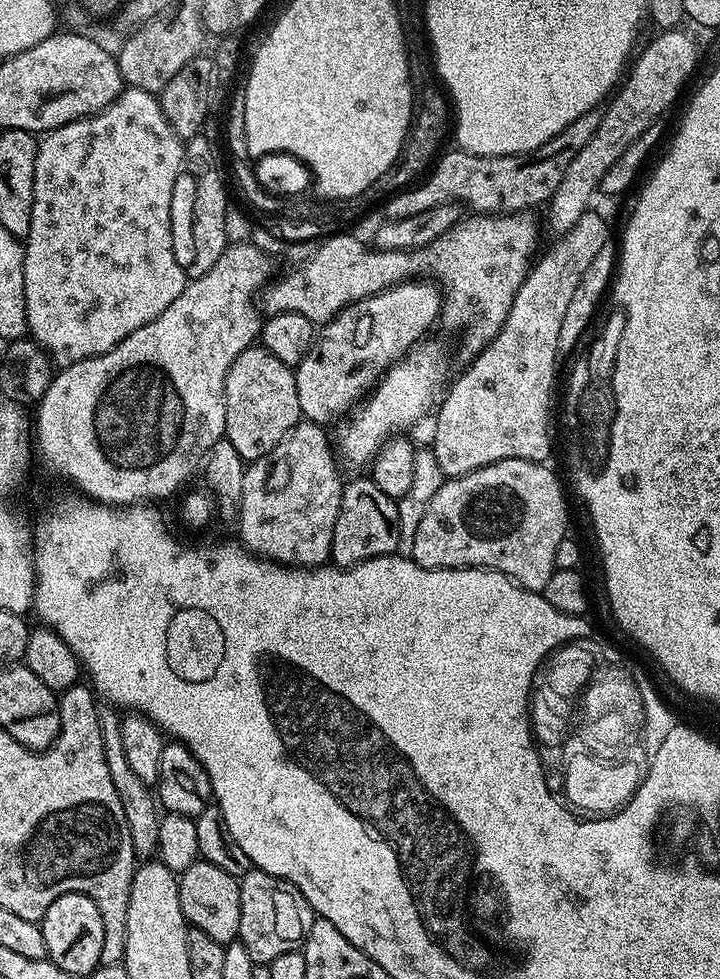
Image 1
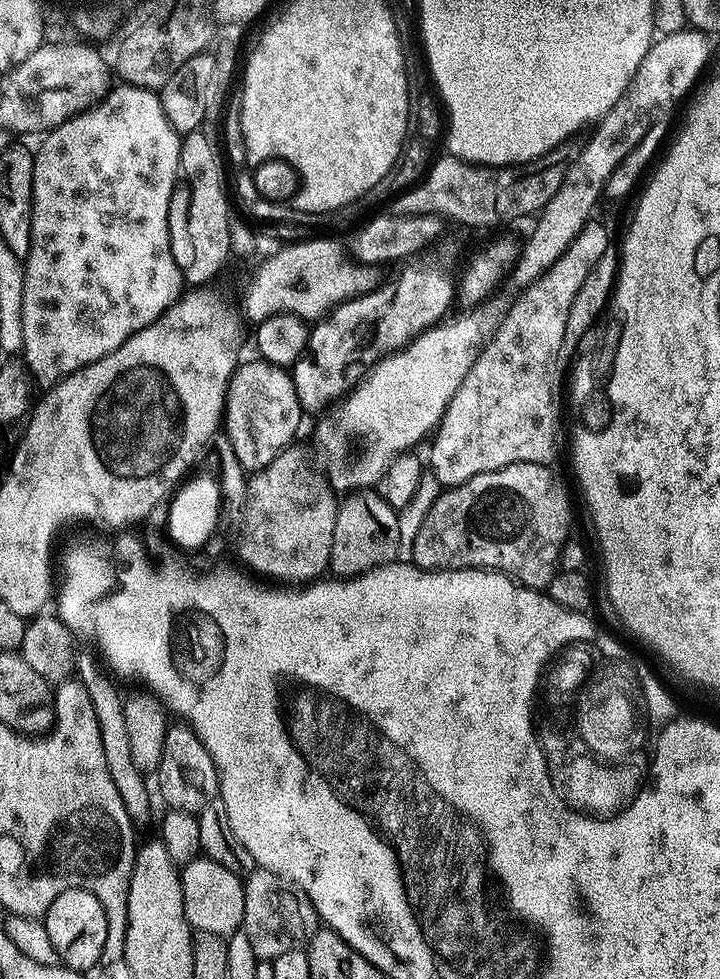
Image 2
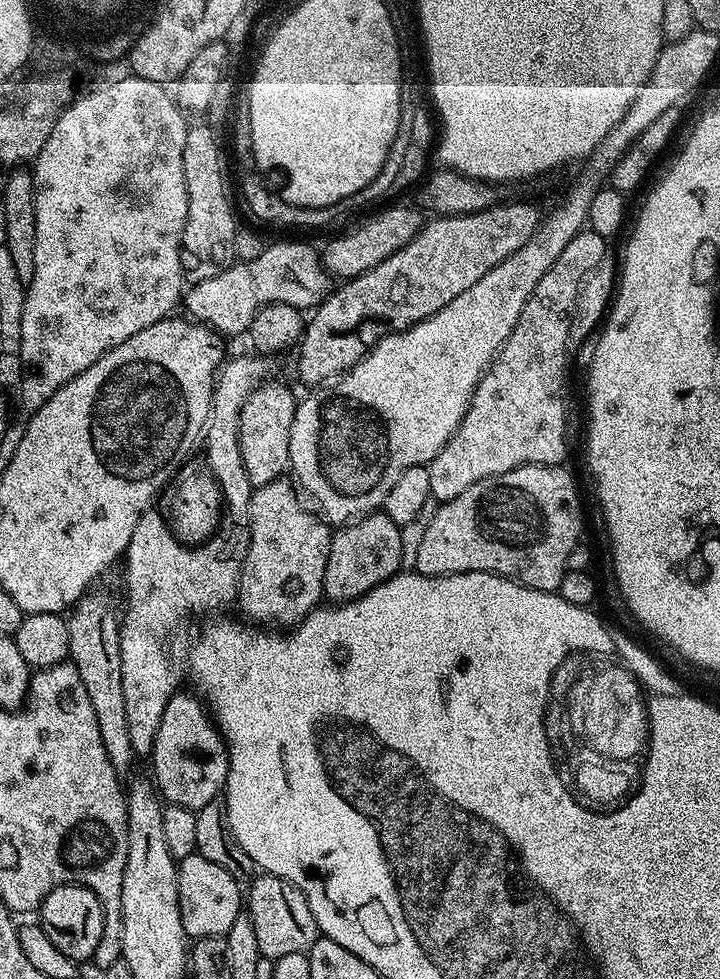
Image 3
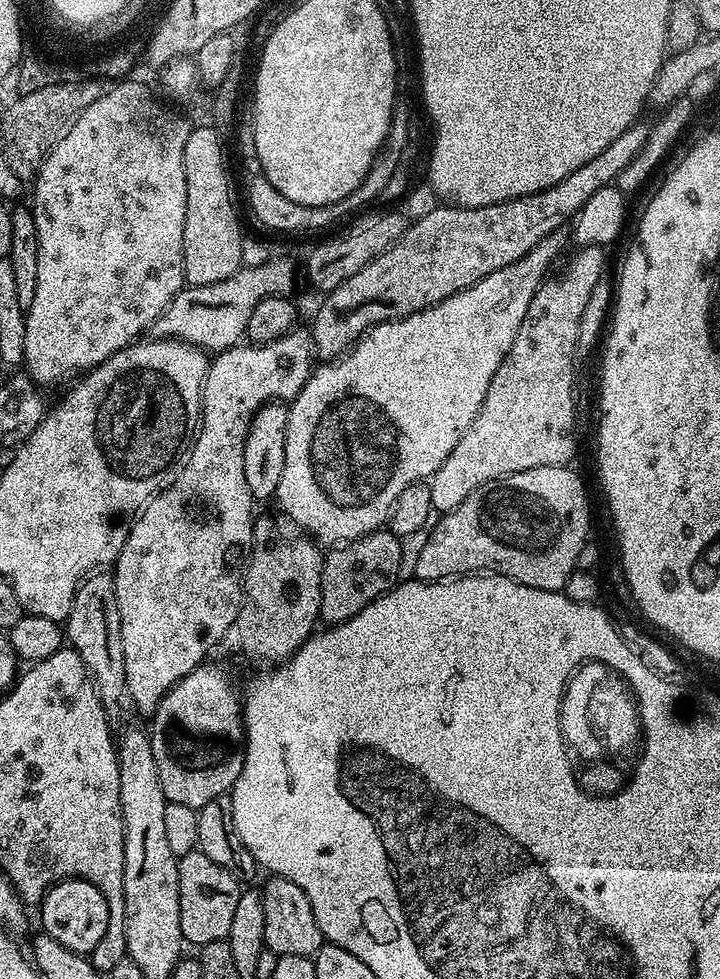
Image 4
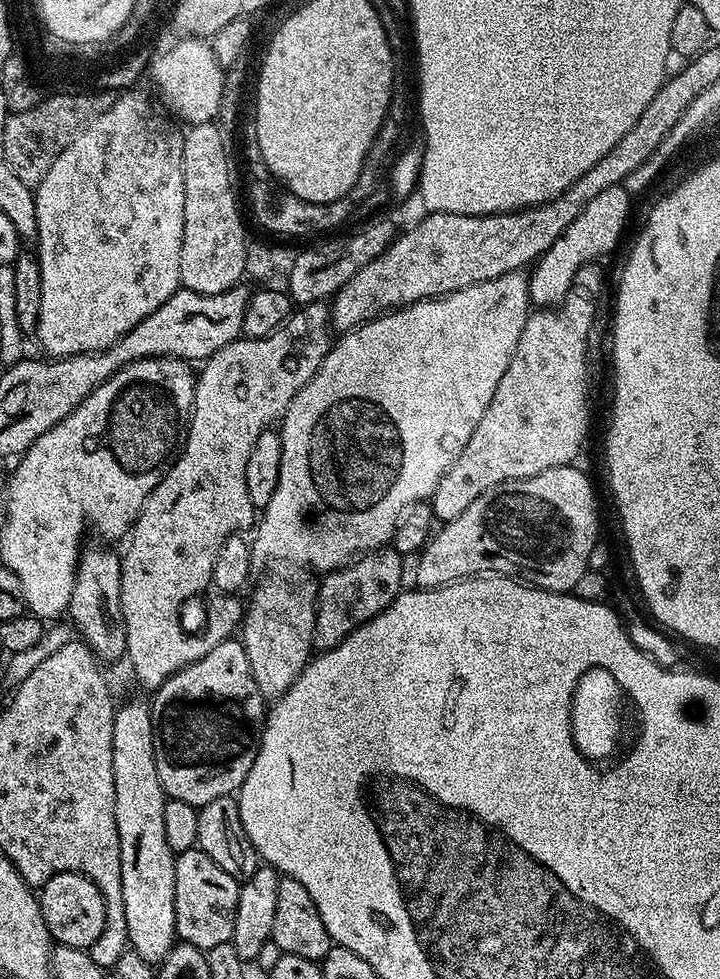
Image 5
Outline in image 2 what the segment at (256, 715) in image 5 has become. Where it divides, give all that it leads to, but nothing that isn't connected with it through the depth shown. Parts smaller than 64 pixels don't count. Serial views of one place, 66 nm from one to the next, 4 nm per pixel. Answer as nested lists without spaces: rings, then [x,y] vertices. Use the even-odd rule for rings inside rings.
[[[173,723],[166,734],[166,742],[162,746],[162,762],[158,769],[160,775],[160,796],[165,800],[168,808],[177,808],[183,812],[200,813],[211,800],[217,799],[220,790],[220,775],[215,766],[215,760],[211,757],[199,734],[187,723]]]

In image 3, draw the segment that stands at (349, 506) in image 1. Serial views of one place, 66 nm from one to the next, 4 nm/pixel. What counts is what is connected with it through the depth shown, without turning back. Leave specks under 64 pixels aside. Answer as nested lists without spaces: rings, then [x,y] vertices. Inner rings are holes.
[[[382,510],[361,516],[350,524],[337,527],[330,542],[330,558],[326,562],[324,575],[325,601],[333,605],[357,600],[391,576],[401,571],[402,534],[401,525],[396,524]]]

